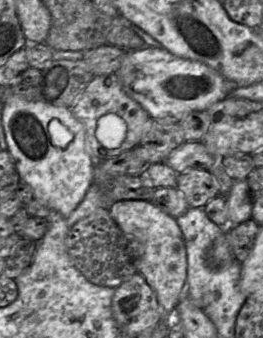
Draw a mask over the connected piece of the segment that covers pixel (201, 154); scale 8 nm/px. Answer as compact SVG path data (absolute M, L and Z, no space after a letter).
M201 141L184 142L168 155L164 163L171 167L177 174L180 174L191 169L209 171L215 162L215 158L216 157L207 152L204 144Z

